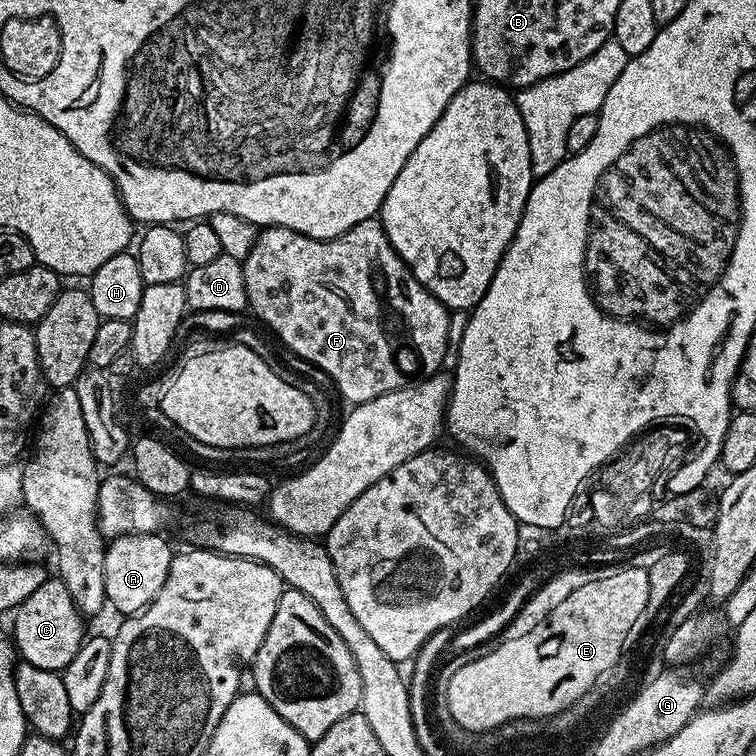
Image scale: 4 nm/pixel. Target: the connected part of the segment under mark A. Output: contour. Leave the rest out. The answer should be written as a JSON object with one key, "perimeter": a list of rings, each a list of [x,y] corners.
{"perimeter":[[[151,532],[150,534],[126,534],[113,536],[107,541],[105,550],[105,598],[109,605],[113,604],[121,613],[121,617],[135,616],[143,612],[150,602],[162,590],[162,582],[166,582],[166,574],[170,574],[170,562],[174,555],[163,535]]]}

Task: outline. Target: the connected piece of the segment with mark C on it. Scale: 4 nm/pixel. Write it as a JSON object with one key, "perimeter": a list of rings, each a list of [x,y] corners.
{"perimeter":[[[49,578],[15,609],[16,636],[14,632],[14,648],[19,659],[26,664],[33,664],[42,670],[63,673],[64,667],[78,654],[84,644],[85,617],[76,608],[70,590],[59,578]]]}

